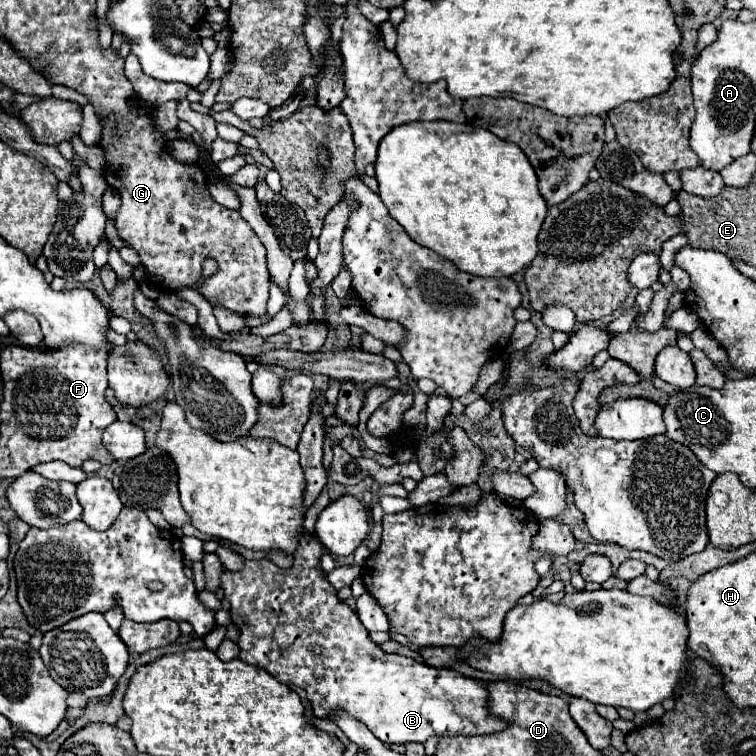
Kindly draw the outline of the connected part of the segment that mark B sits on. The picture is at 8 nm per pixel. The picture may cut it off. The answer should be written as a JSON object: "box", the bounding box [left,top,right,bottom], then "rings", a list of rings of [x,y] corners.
{"box":[221,535,509,743],"rings":[[[301,535],[291,569],[281,569],[269,559],[245,561],[243,569],[229,571],[223,567],[221,587],[231,603],[233,623],[241,629],[239,659],[263,667],[281,683],[291,683],[307,691],[307,699],[319,719],[331,711],[347,711],[363,721],[369,731],[383,743],[425,743],[437,735],[489,735],[503,731],[509,723],[489,711],[489,691],[473,677],[465,677],[451,669],[435,669],[415,659],[383,653],[367,635],[357,615],[337,597],[321,569],[323,547],[315,537]]]}

